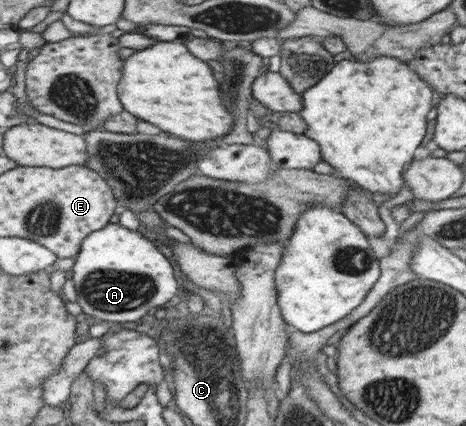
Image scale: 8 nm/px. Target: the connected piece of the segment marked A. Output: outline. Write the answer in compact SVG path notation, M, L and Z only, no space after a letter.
M108 223L96 230L96 234L84 242L84 250L79 251L71 268L75 302L86 316L95 320L134 323L150 308L168 302L176 292L168 260L136 230L132 232L118 223Z

